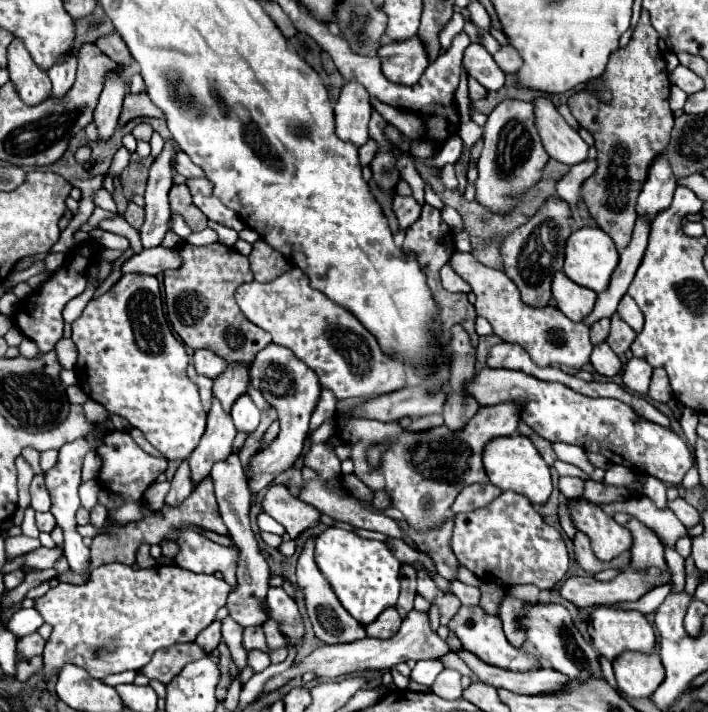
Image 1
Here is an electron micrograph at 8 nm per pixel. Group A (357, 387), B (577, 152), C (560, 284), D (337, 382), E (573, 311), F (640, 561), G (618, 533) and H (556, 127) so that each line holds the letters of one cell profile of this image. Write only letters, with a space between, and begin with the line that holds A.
A D
B H
C E
F
G

